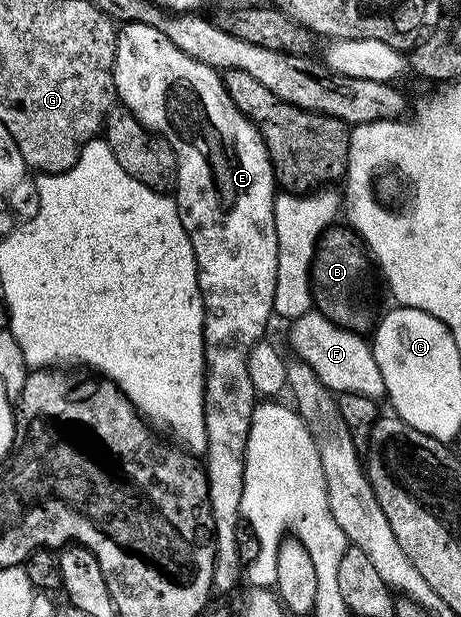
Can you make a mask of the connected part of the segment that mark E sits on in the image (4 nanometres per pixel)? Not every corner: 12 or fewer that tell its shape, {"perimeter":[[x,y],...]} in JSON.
{"perimeter":[[126,23],[116,98],[177,158],[205,306],[219,596],[241,579],[247,357],[274,318],[275,172],[225,80]]}

